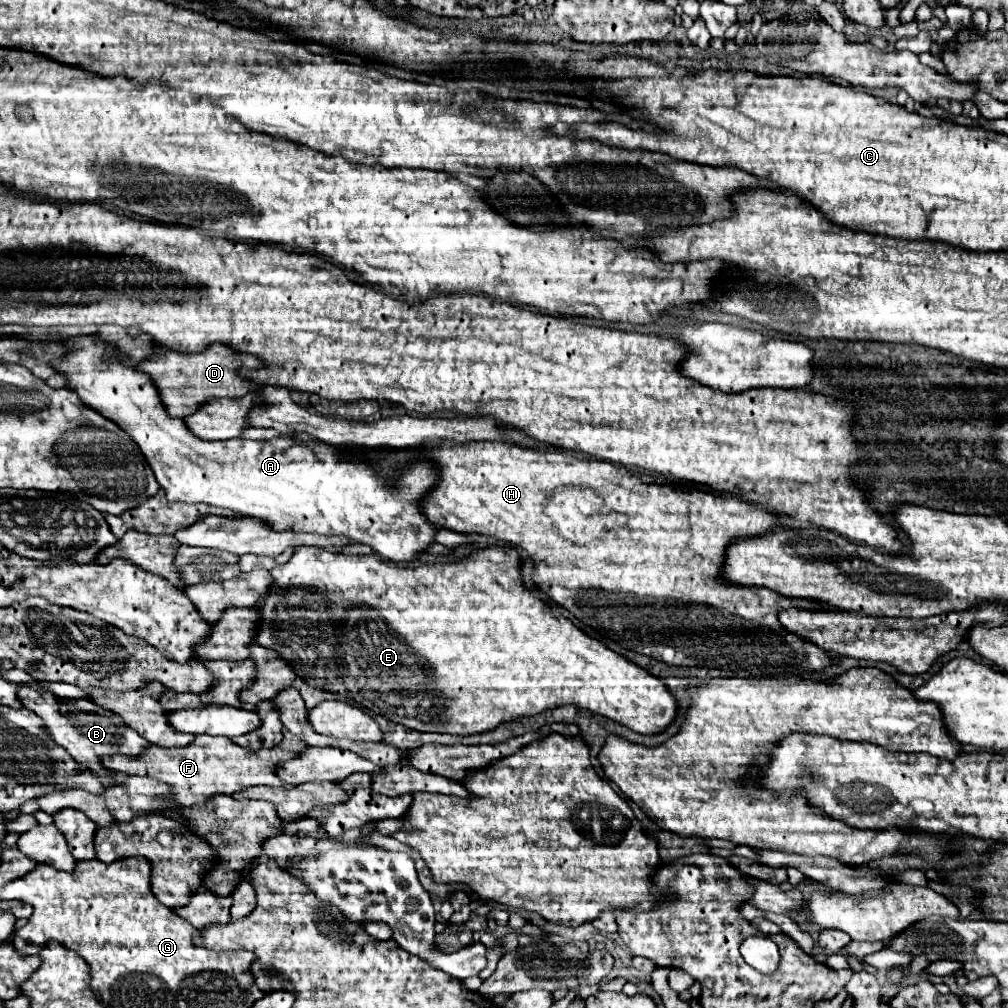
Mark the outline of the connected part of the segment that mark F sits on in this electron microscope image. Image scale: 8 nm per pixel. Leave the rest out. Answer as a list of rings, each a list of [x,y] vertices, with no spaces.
[[[195,735],[193,743],[177,749],[161,749],[161,747],[145,747],[137,757],[129,755],[107,755],[111,763],[103,763],[105,769],[127,773],[127,775],[149,775],[159,779],[171,787],[171,799],[177,805],[189,807],[191,795],[193,797],[209,797],[215,793],[235,793],[251,785],[283,785],[275,777],[275,767],[281,761],[295,757],[291,751],[281,751],[279,747],[273,749],[259,749],[247,751],[241,745],[235,745],[227,737],[211,737],[211,735]]]

